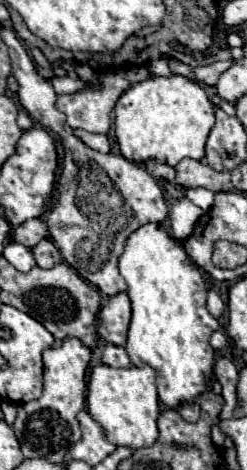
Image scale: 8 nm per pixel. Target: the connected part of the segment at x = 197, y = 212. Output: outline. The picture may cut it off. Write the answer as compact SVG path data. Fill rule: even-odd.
M179 198L171 206L171 212L169 212L169 224L171 224L173 238L179 242L187 240L201 214L203 214L203 210L199 206L195 206L189 198Z

